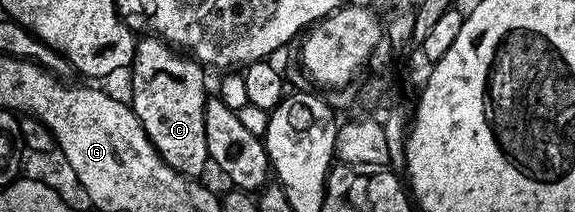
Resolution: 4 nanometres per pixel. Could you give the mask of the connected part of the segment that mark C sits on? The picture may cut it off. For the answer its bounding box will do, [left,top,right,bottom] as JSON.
[130,35,210,178]

